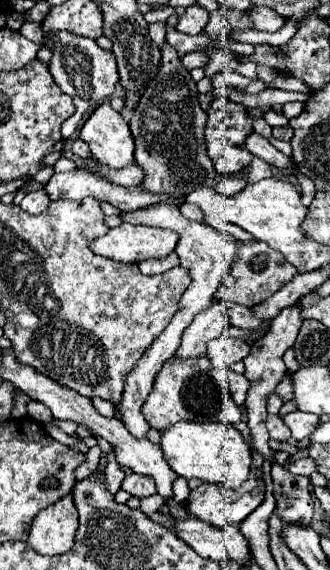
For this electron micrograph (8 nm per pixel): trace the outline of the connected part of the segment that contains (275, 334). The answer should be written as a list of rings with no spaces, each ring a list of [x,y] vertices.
[[[293,305],[293,307],[287,307],[285,311],[281,311],[281,315],[277,319],[273,319],[271,323],[271,329],[269,333],[265,333],[259,341],[255,341],[251,345],[251,353],[243,359],[247,371],[247,379],[251,381],[251,389],[249,389],[249,395],[247,395],[247,417],[249,417],[249,429],[251,429],[251,435],[253,435],[253,447],[263,453],[267,459],[273,461],[275,457],[275,451],[269,447],[269,433],[265,429],[265,419],[267,419],[267,395],[269,391],[273,391],[279,381],[283,379],[287,367],[283,363],[283,353],[293,347],[293,339],[297,337],[297,331],[301,327],[303,319],[301,319],[301,313],[299,313],[299,305]]]

